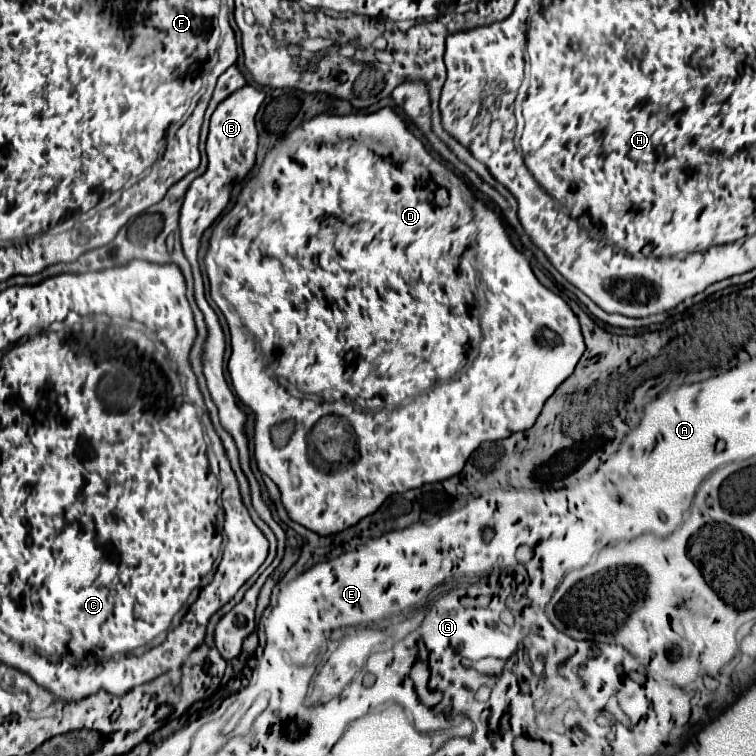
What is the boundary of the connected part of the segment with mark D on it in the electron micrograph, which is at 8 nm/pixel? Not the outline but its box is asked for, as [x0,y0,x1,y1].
[210,108,586,536]

